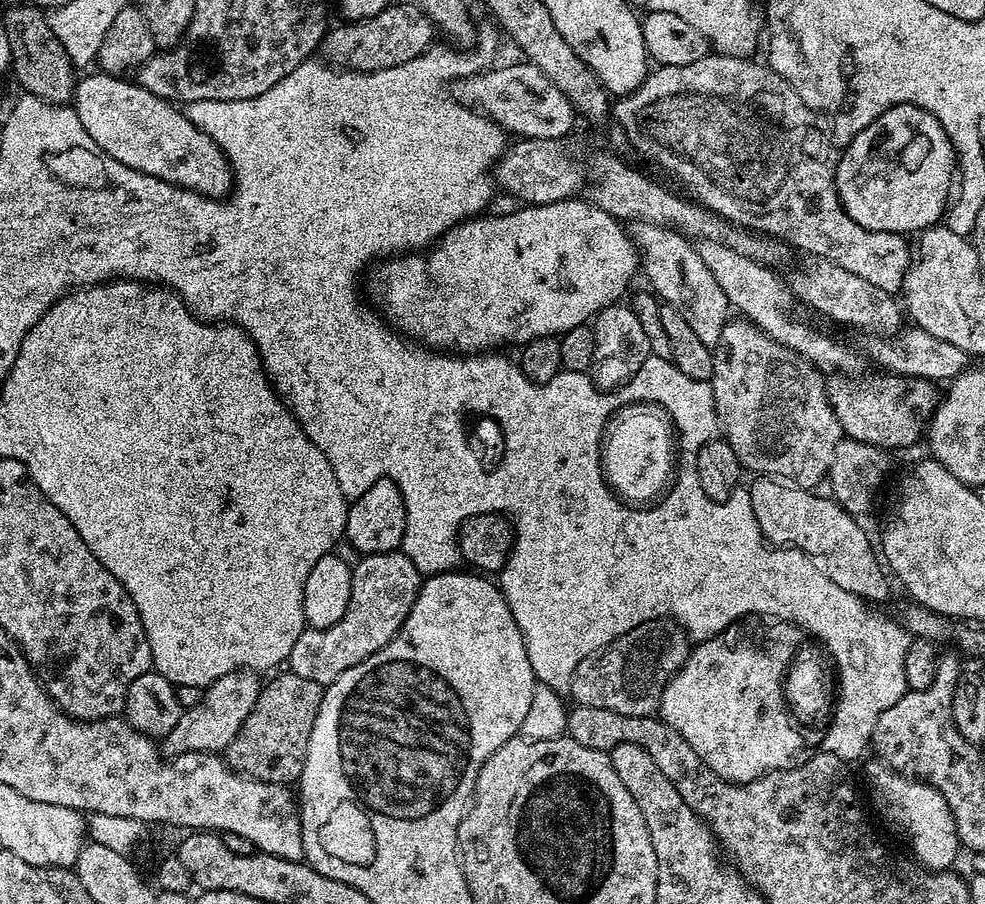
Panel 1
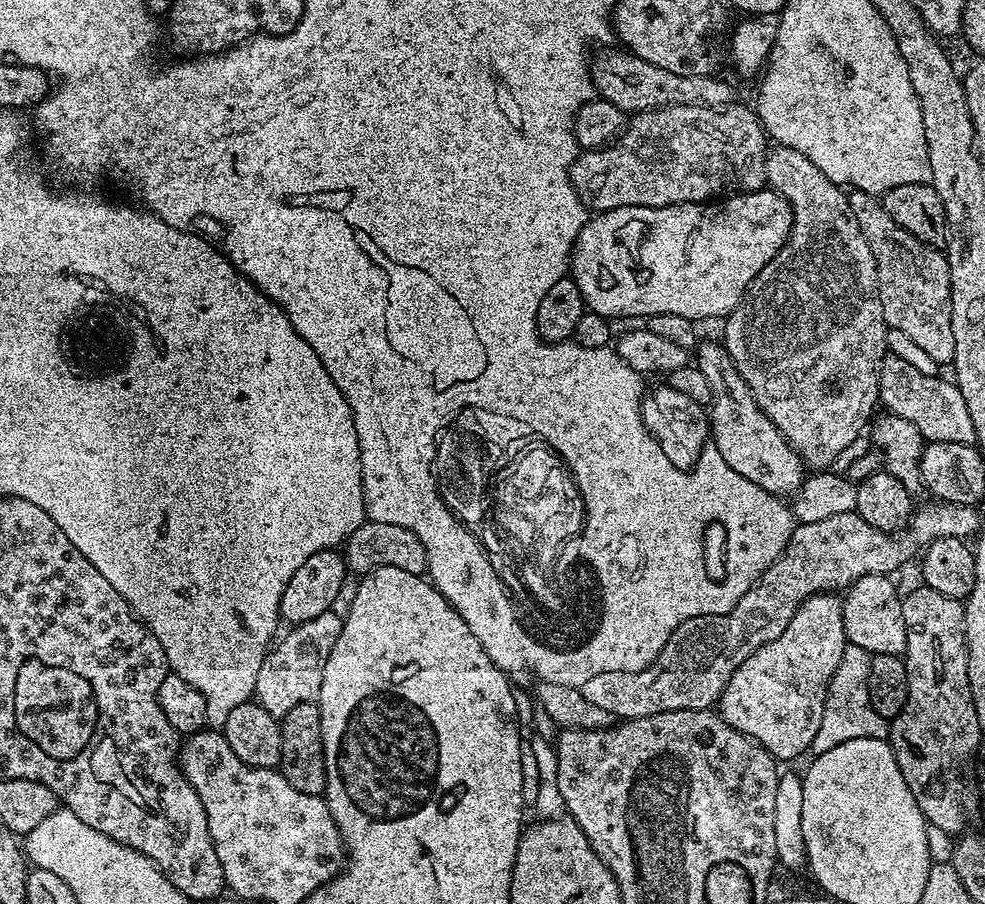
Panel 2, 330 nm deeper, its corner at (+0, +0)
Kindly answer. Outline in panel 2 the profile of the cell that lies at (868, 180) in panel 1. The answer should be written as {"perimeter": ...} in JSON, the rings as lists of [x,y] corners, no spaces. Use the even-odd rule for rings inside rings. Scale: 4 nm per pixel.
{"perimeter":[[[771,190],[732,194],[719,202],[705,202],[702,204],[671,204],[661,208],[622,206],[609,212],[593,215],[584,223],[576,239],[576,247],[572,249],[570,275],[576,281],[587,311],[597,312],[609,318],[617,318],[616,316],[647,318],[654,314],[682,314],[682,318],[690,318],[694,322],[708,320],[711,316],[724,318],[734,310],[734,306],[738,306],[738,302],[744,297],[744,292],[750,286],[750,282],[754,282],[758,273],[772,261],[774,254],[778,254],[778,250],[782,250],[782,246],[791,234],[792,207],[781,198],[779,192]]]}

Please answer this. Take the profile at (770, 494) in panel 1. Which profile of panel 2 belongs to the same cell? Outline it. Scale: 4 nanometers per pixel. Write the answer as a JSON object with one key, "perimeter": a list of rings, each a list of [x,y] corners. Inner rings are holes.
{"perimeter":[[[862,576],[853,584],[847,585],[842,596],[844,609],[844,634],[848,644],[857,644],[869,654],[890,654],[900,656],[908,647],[908,627],[902,618],[902,596],[896,593],[888,576]]]}

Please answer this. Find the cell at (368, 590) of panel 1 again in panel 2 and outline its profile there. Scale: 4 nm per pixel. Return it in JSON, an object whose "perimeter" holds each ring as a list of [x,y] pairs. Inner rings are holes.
{"perimeter":[[[329,610],[318,614],[318,618],[310,618],[310,622],[302,622],[289,627],[287,629],[289,632],[285,636],[283,633],[279,637],[278,643],[269,651],[268,657],[262,662],[262,670],[258,670],[254,700],[264,707],[270,715],[277,718],[283,718],[287,712],[294,710],[294,706],[319,701],[322,678],[326,670],[326,658],[330,658],[330,650],[334,650],[334,642],[338,642],[343,625],[344,616],[341,613],[336,613],[336,610]]]}

